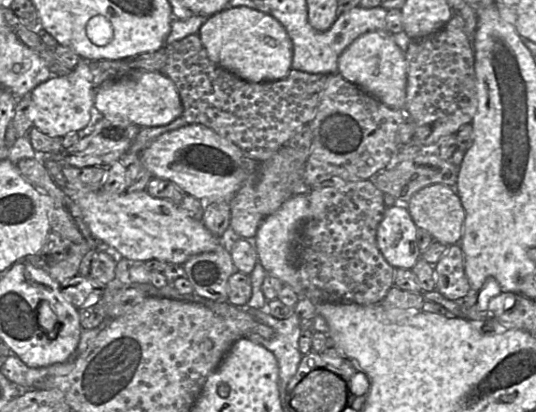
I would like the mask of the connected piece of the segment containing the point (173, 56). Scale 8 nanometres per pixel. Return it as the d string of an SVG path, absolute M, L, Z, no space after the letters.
M197 34L165 45L166 62L161 72L175 84L187 124L202 124L237 145L247 159L264 162L271 158L303 125L314 118L326 82L331 74L312 74L293 70L277 81L252 83L240 79L212 62Z

